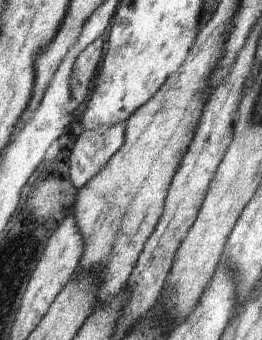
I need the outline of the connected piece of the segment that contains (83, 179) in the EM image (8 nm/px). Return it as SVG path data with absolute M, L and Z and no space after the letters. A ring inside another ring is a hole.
M124 123L96 126L80 133L69 147L70 186L80 188L104 168L107 160L122 146Z

